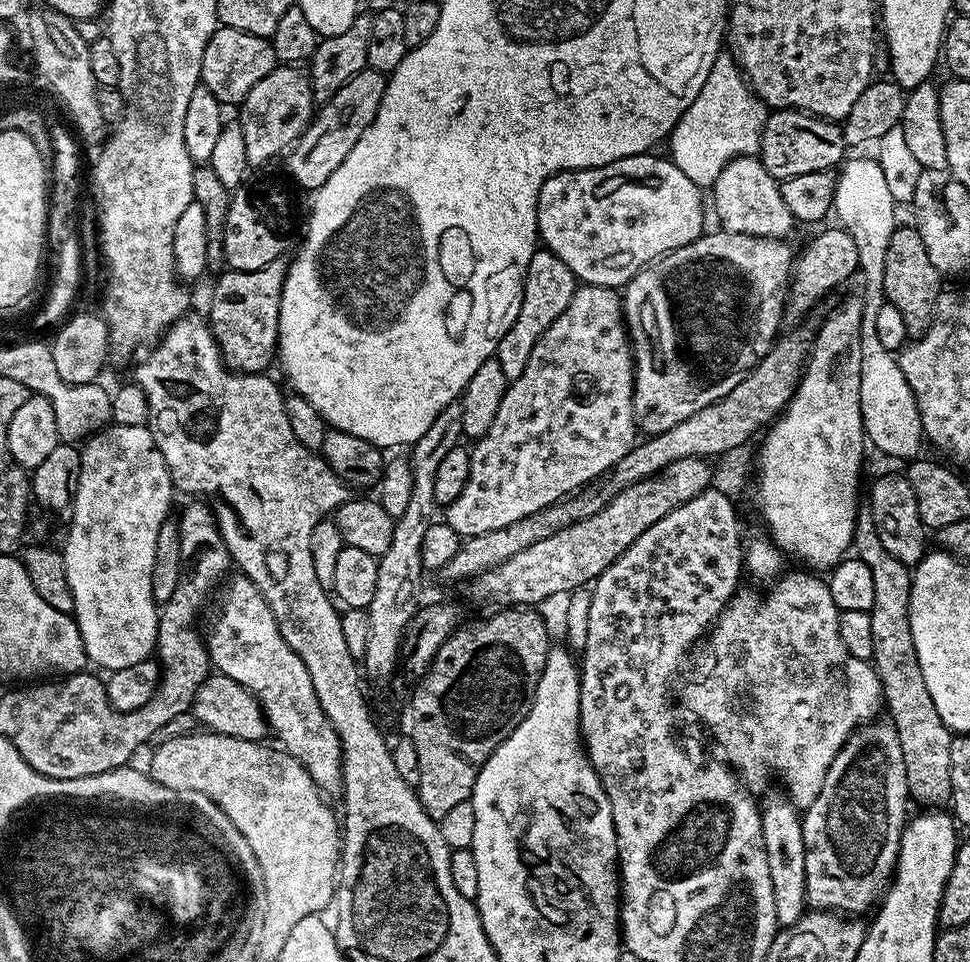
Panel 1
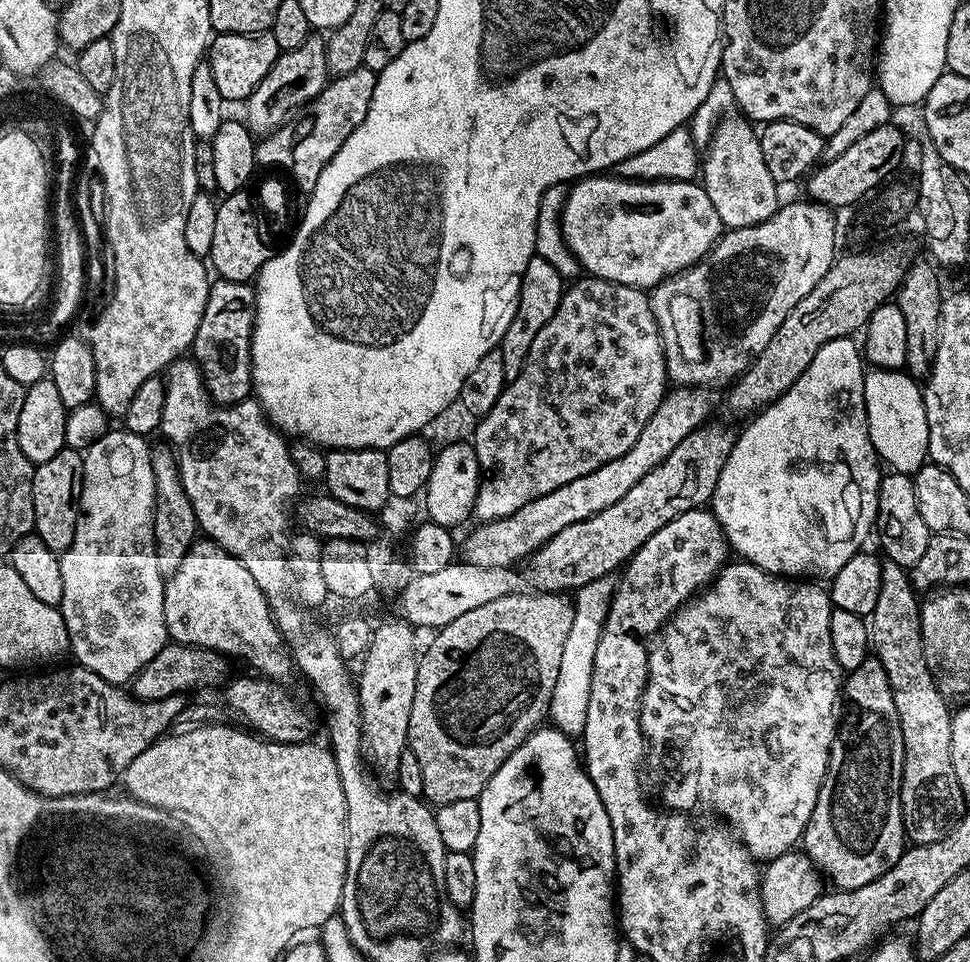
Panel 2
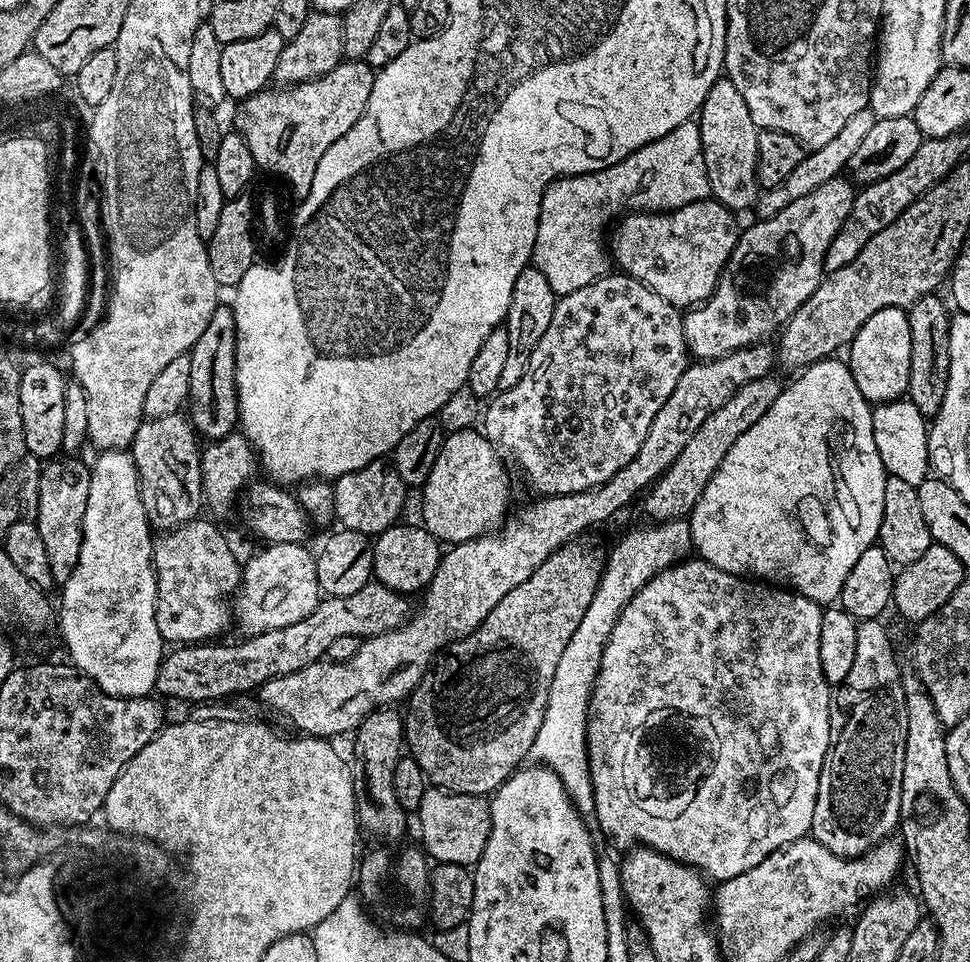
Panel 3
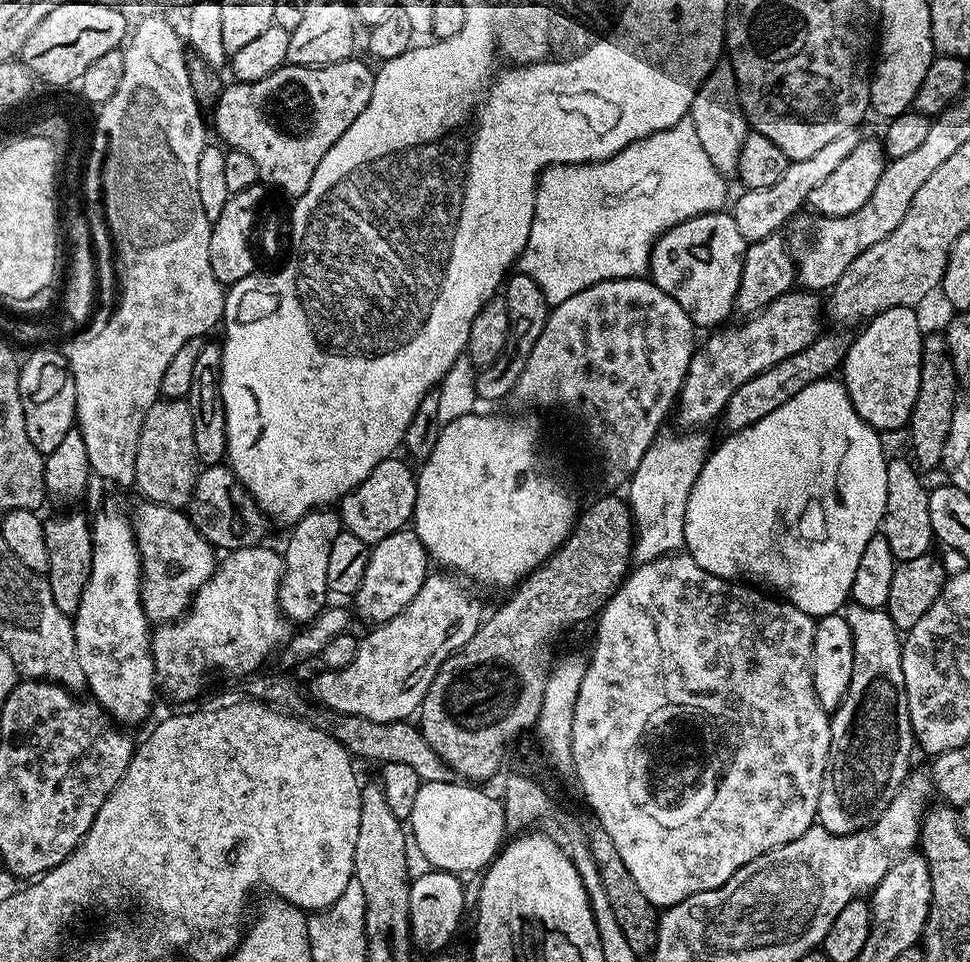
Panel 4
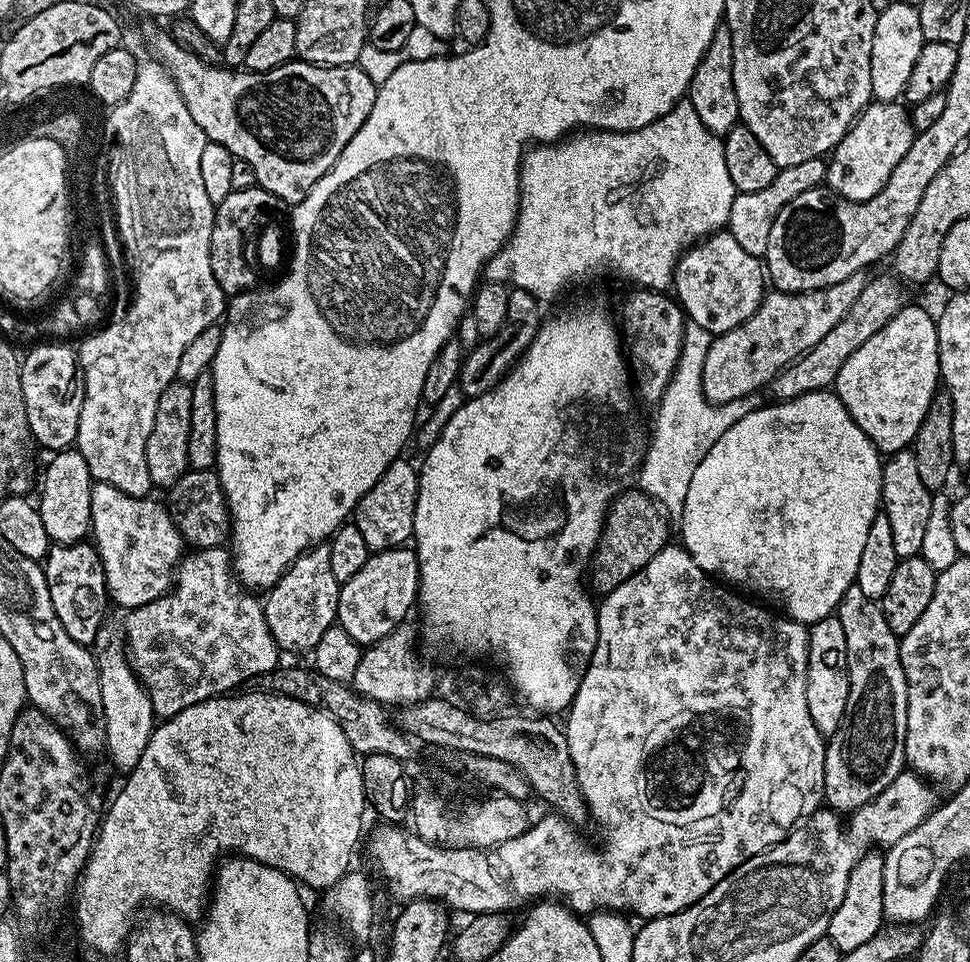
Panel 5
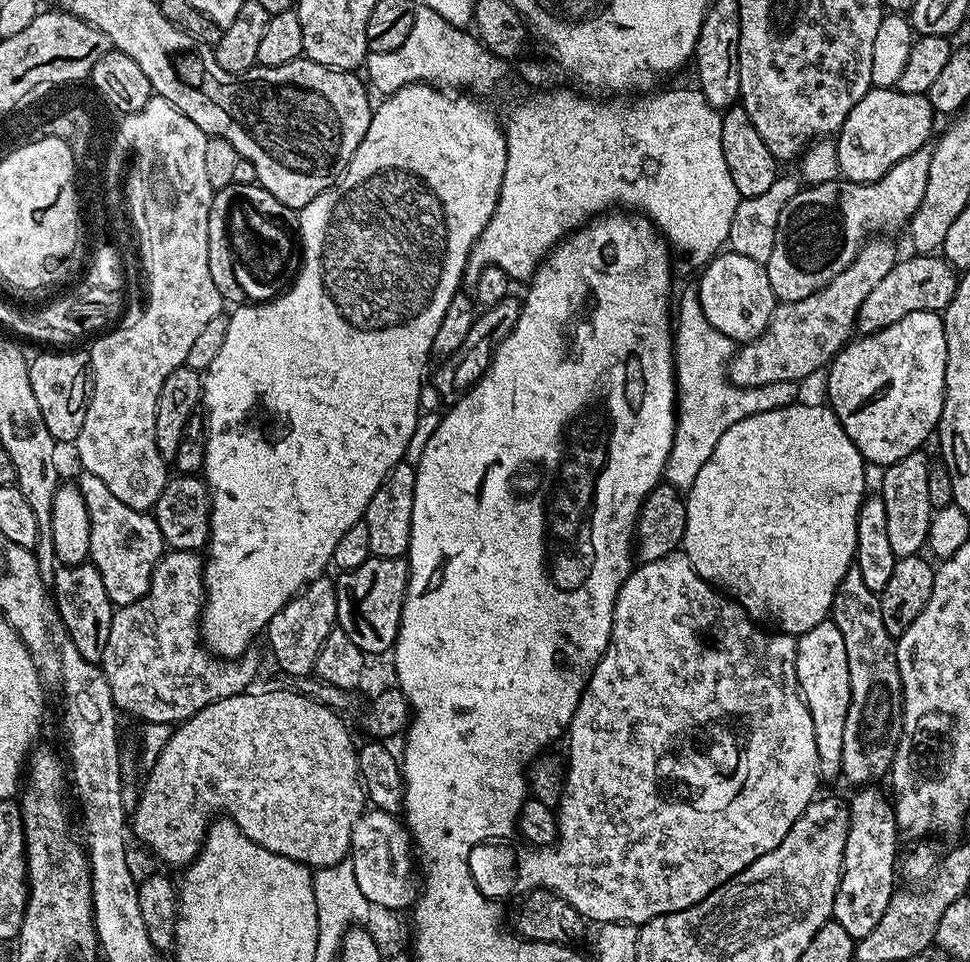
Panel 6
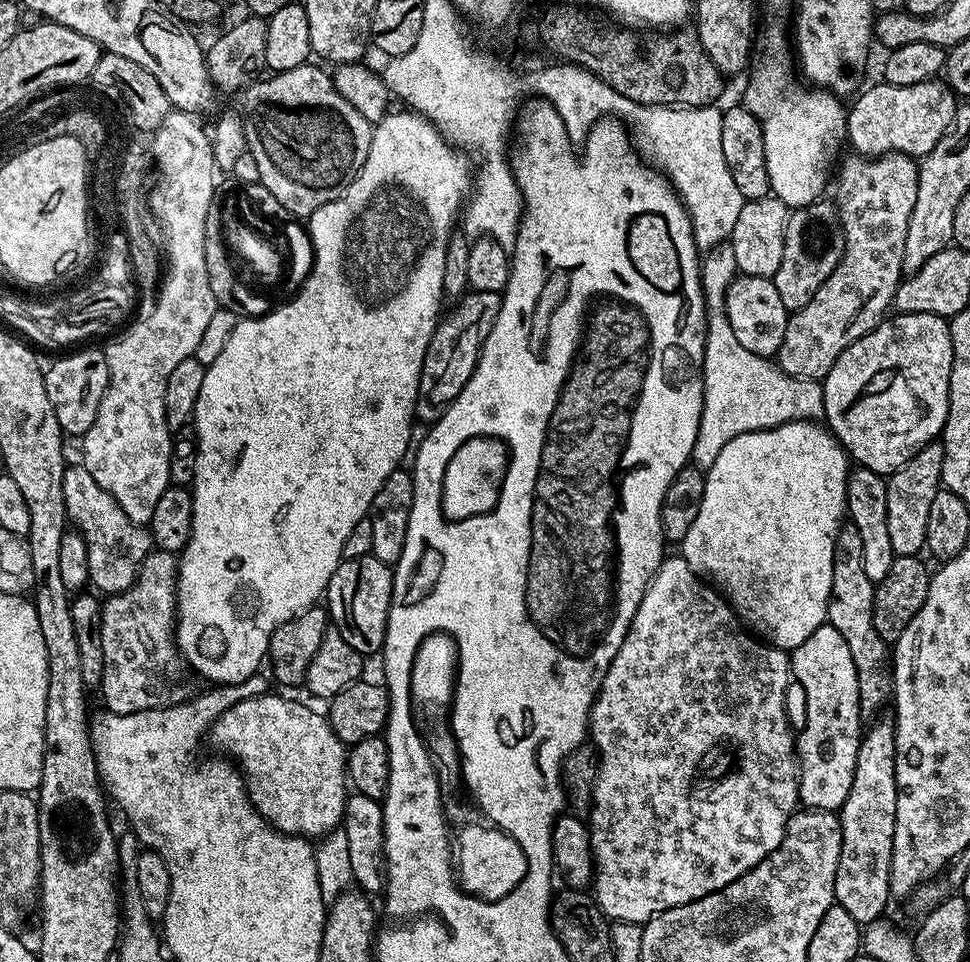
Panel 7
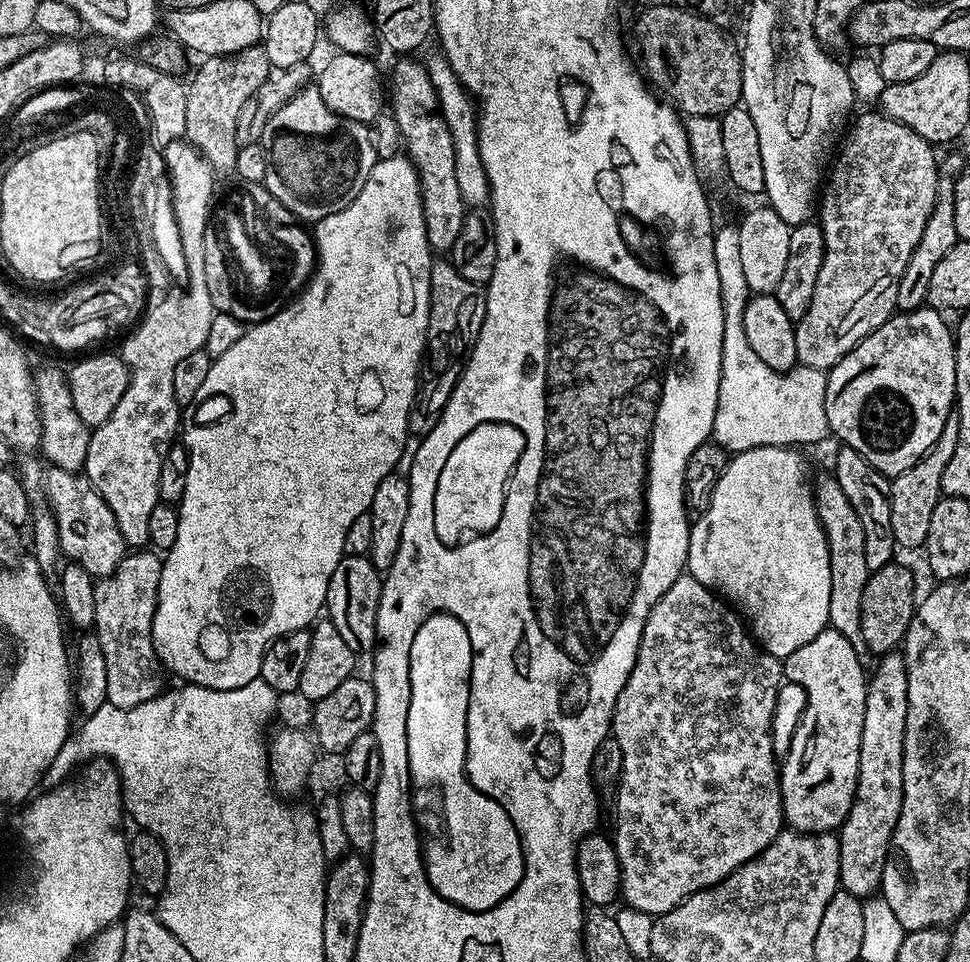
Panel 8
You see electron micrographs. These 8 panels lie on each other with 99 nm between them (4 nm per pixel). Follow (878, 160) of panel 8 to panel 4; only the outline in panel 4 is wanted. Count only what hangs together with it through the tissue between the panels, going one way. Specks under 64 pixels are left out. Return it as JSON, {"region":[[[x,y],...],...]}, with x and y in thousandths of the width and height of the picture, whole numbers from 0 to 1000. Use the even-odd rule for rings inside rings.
{"region":[[[837,301],[811,304],[794,314],[785,324],[772,327],[768,337],[760,341],[746,339],[735,344],[731,348],[735,349],[727,358],[725,354],[711,372],[711,380],[695,424],[695,432],[701,436],[700,444],[718,447],[726,443],[722,441],[732,440],[737,432],[739,436],[745,429],[748,418],[753,418],[753,410],[757,410],[761,401],[773,397],[773,393],[786,389],[786,385],[794,385],[794,380],[806,376],[806,372],[814,372],[814,368],[823,368],[823,364],[835,361],[847,345],[847,312],[841,308],[844,307]]]}

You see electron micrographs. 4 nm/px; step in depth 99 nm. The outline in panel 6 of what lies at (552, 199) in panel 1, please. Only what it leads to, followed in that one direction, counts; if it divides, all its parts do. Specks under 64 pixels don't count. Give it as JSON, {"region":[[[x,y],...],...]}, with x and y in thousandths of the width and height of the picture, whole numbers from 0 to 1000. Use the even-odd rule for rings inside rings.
{"region":[[[754,260],[743,261],[725,275],[722,287],[722,317],[728,326],[728,335],[757,356],[780,353],[790,343],[801,318],[801,310],[794,297],[791,278],[769,264]]]}

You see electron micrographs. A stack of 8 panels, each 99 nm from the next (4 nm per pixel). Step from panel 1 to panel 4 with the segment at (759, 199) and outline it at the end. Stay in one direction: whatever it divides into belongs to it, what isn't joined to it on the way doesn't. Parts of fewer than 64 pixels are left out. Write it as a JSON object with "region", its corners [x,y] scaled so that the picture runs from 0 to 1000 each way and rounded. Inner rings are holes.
{"region":[[[743,61],[742,65],[732,73],[720,98],[715,98],[711,124],[715,127],[715,136],[724,147],[728,160],[732,160],[732,168],[736,168],[736,173],[746,184],[754,184],[761,173],[765,148],[773,136],[771,125],[767,122],[767,111],[763,105],[763,95],[754,62]]]}

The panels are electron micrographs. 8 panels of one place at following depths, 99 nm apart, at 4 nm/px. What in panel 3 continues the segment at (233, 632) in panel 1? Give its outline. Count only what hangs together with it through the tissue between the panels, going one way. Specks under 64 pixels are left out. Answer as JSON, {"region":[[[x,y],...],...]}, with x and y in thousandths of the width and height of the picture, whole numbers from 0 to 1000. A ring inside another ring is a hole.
{"region":[[[203,538],[179,549],[176,553],[162,556],[157,563],[157,587],[161,589],[161,646],[165,662],[174,670],[205,669],[227,663],[240,648],[237,621],[247,610],[248,583],[243,583],[233,558],[223,545],[211,538]]]}

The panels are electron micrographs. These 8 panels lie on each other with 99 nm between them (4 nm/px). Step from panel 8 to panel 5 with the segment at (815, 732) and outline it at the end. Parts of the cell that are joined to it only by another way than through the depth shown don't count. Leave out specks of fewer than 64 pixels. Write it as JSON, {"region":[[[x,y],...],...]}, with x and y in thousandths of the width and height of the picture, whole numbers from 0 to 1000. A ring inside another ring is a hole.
{"region":[[[859,639],[836,650],[833,658],[833,712],[831,726],[835,734],[835,746],[843,755],[845,764],[856,767],[868,751],[874,725],[874,689],[872,688],[872,659],[868,647]]]}

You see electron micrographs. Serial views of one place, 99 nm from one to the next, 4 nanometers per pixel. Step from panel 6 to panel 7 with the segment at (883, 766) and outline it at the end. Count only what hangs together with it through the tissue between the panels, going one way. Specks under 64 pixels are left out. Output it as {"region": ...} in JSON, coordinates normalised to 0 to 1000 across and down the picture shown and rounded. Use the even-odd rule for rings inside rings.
{"region":[[[871,544],[862,554],[860,597],[854,626],[853,648],[858,649],[860,655],[864,655],[868,663],[872,663],[872,672],[876,672],[876,684],[880,684],[880,696],[885,701],[887,742],[891,746],[902,745],[908,739],[906,736],[914,728],[916,731],[921,727],[918,669],[908,663],[905,655],[901,655],[899,635],[902,621],[903,608],[897,605],[897,601],[893,601],[893,588],[889,584],[889,559],[879,545]]]}

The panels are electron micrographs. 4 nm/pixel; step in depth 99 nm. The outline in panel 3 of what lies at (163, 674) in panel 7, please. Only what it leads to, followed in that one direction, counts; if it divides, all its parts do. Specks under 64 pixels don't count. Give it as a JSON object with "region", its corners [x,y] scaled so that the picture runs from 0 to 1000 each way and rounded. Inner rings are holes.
{"region":[[[276,565],[265,578],[258,579],[256,586],[254,582],[247,597],[247,610],[237,628],[242,652],[247,652],[253,662],[287,655],[311,647],[315,638],[324,638],[332,616],[325,577],[315,571],[313,565]]]}

